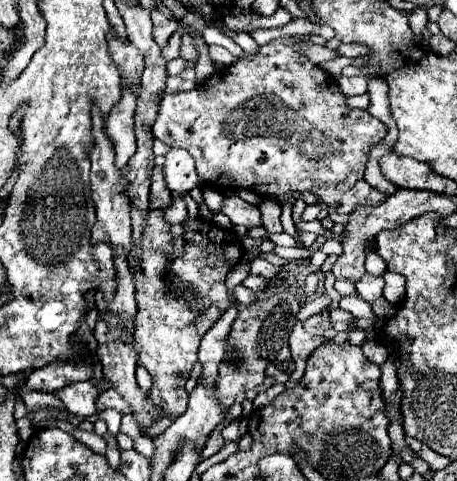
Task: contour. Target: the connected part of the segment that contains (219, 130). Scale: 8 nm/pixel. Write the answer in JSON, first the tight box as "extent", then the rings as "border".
{"extent":[153,26,387,214],"border":[[[213,26],[203,30],[203,40],[207,45],[221,44],[235,56],[235,62],[189,92],[165,94],[153,124],[153,136],[169,146],[185,148],[193,156],[199,176],[207,180],[209,186],[217,190],[245,188],[279,202],[291,198],[291,194],[313,192],[325,206],[343,214],[353,212],[357,206],[377,206],[387,198],[387,194],[369,186],[363,178],[367,152],[373,142],[385,138],[387,126],[373,118],[369,110],[347,108],[335,78],[291,50],[295,38],[277,38],[261,46],[253,56],[243,54],[231,38]]]}

